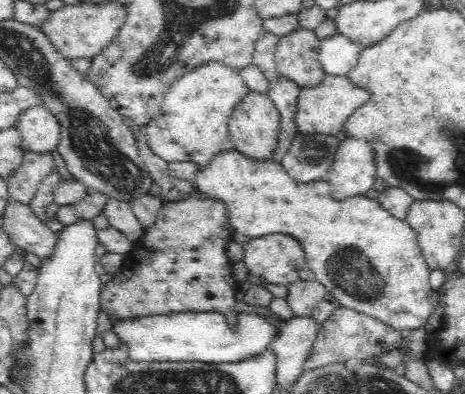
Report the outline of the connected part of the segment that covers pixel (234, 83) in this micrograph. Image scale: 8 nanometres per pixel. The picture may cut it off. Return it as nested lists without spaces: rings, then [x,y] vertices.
[[[209,61],[178,77],[164,95],[160,114],[150,123],[147,144],[167,162],[192,161],[205,167],[216,153],[235,149],[229,136],[229,119],[234,107],[246,97],[248,82],[219,61]]]

